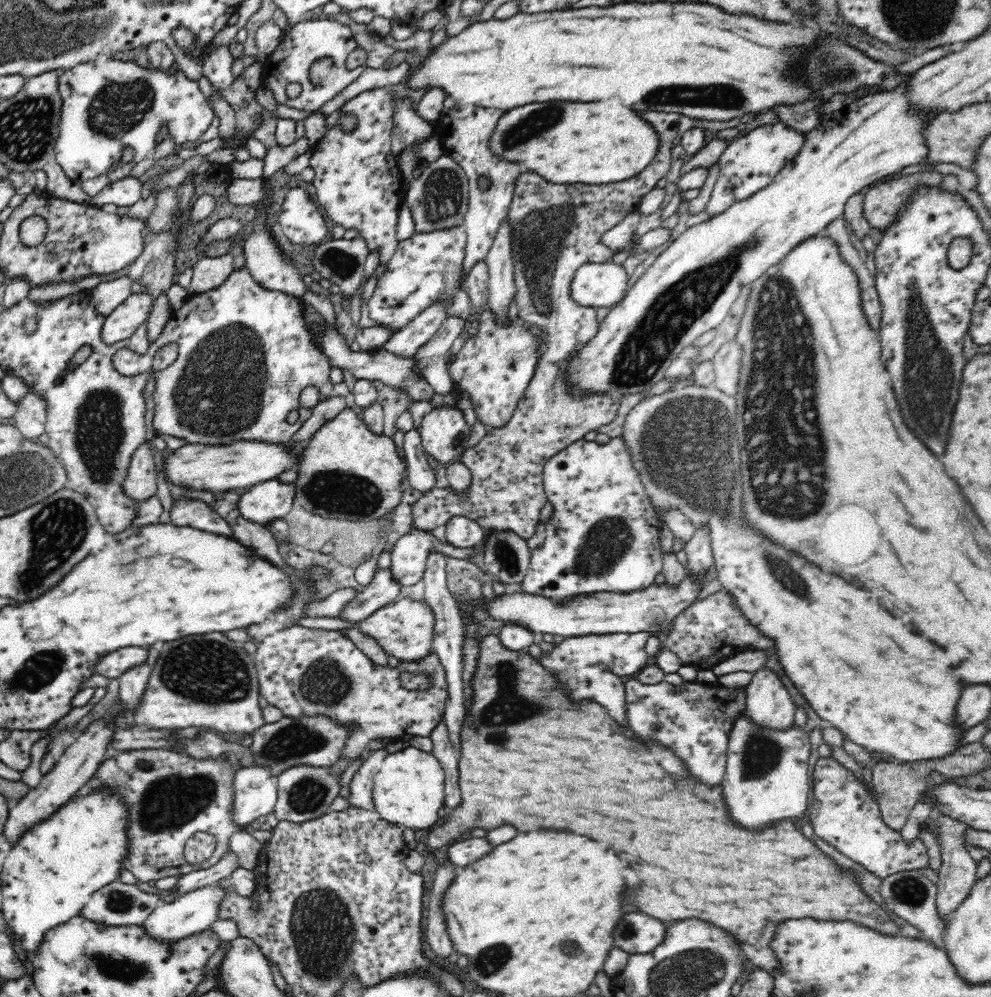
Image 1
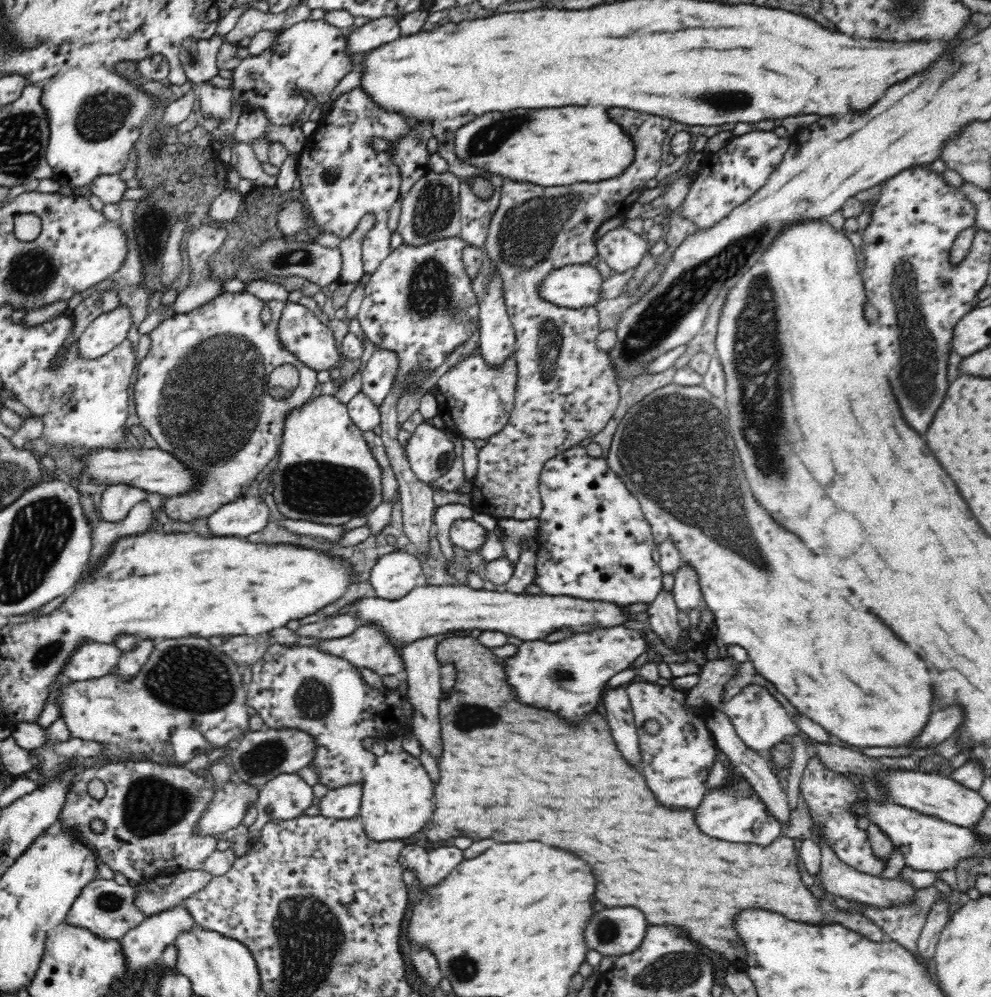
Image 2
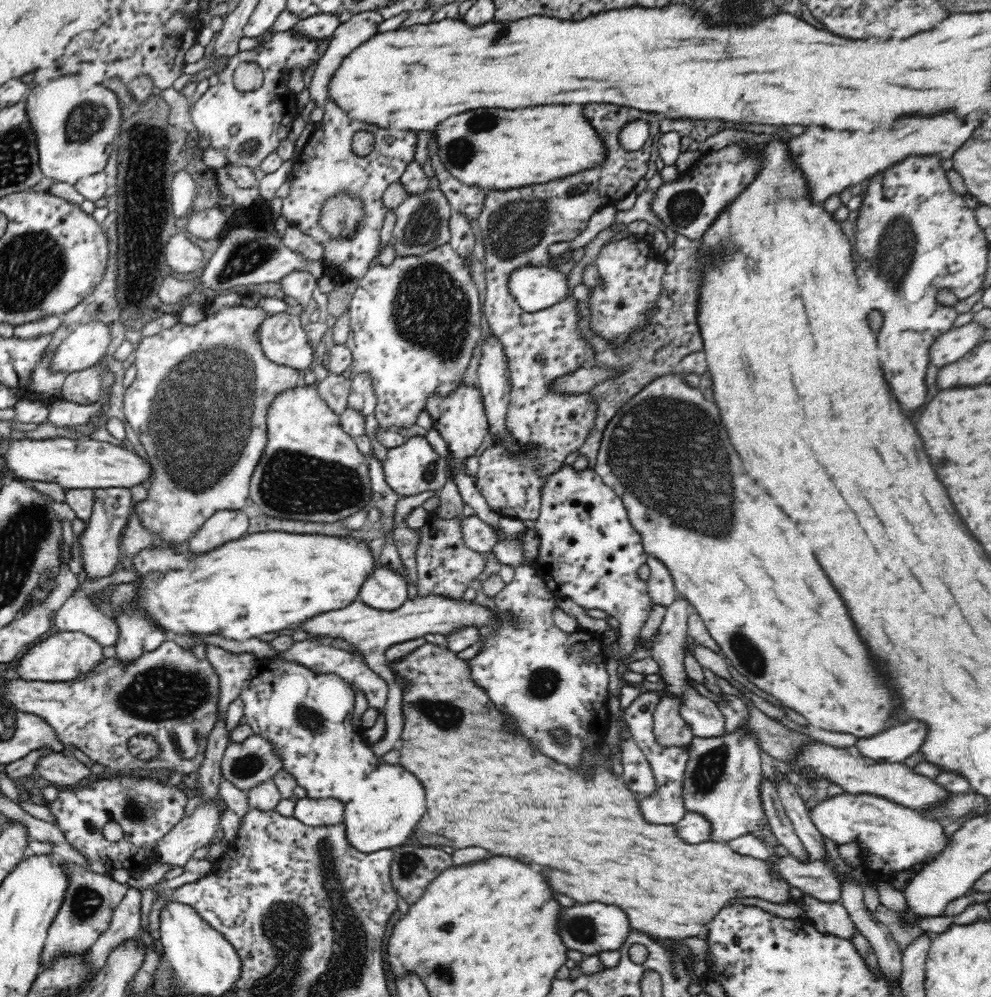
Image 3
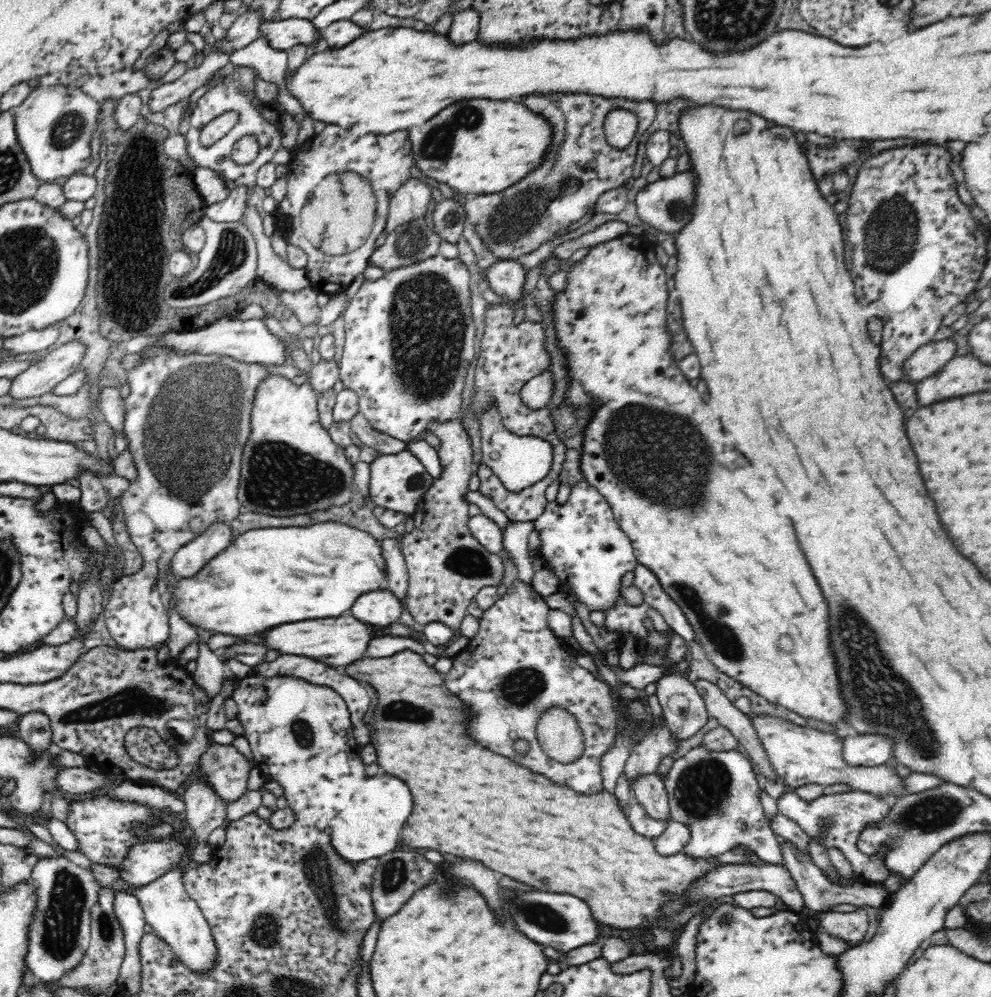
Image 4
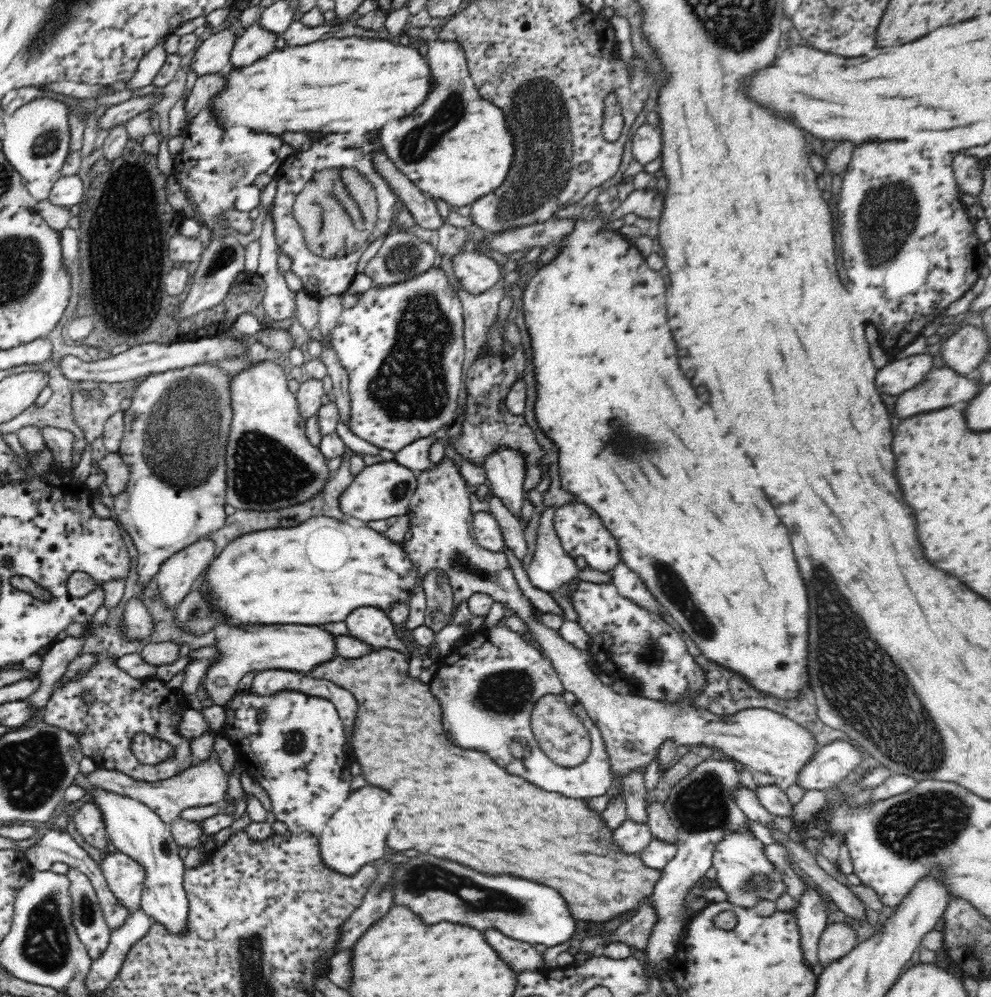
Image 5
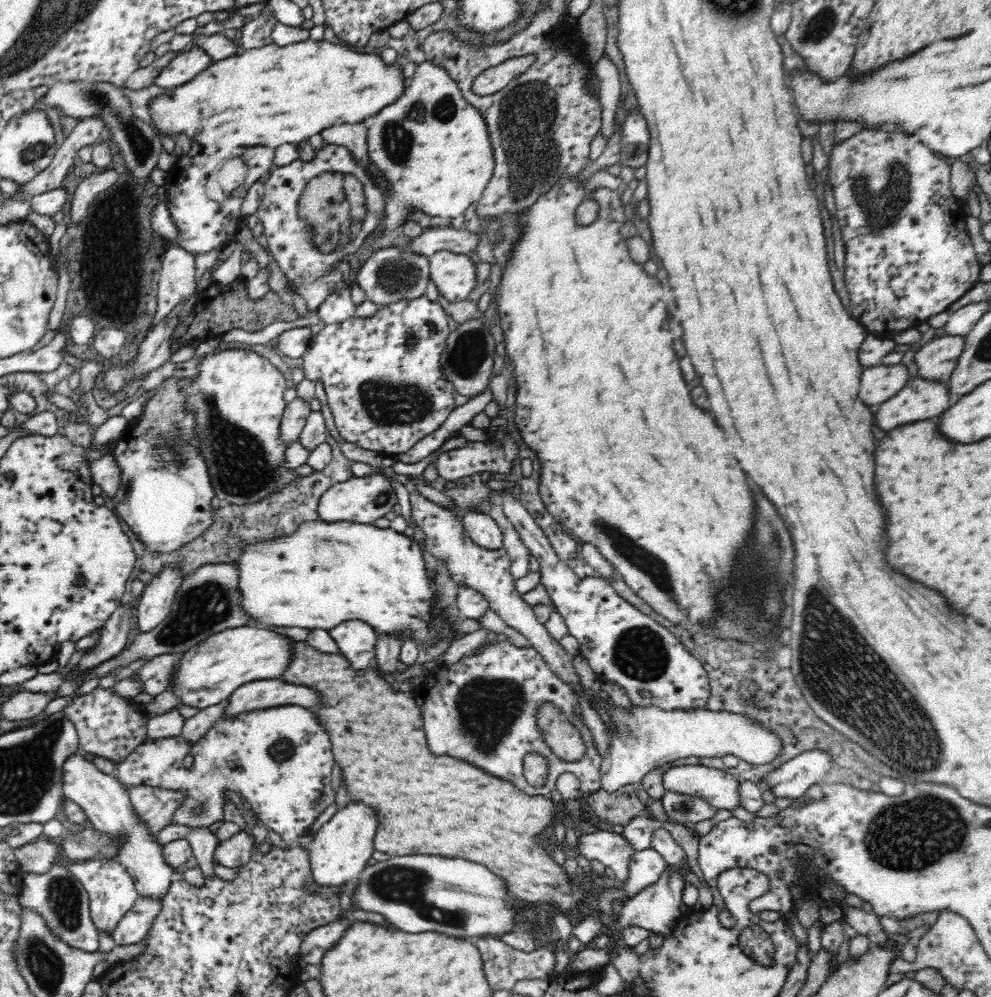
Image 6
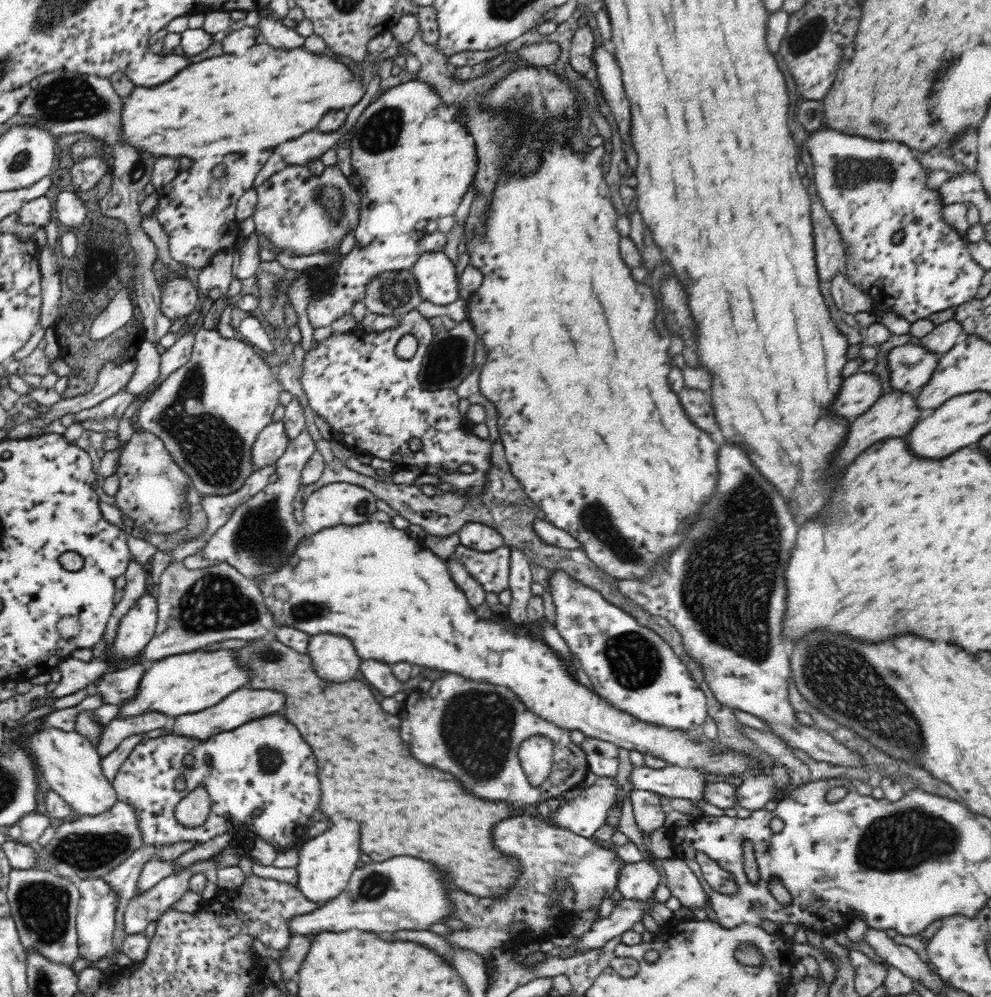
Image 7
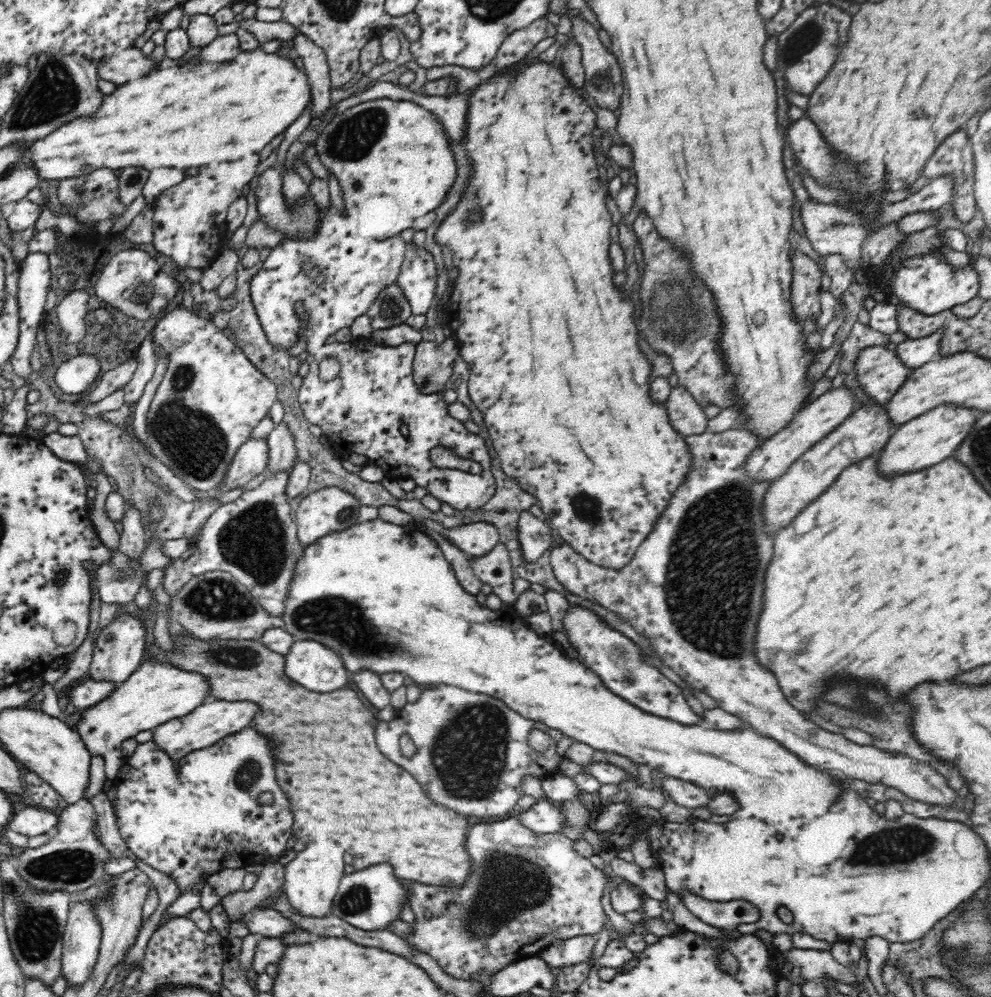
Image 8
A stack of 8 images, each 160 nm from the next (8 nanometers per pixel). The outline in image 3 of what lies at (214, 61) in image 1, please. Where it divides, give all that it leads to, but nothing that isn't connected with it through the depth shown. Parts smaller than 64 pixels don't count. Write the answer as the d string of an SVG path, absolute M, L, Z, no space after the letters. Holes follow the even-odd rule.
M277 32L270 38L266 46L258 46L249 51L242 51L228 58L227 66L218 75L218 83L209 87L208 91L192 106L191 119L194 129L200 140L207 143L203 148L224 151L224 167L250 167L254 169L270 156L280 143L286 139L290 132L291 124L298 115L296 107L296 94L288 87L288 74L292 68L306 70L310 62L316 62L328 48L329 42L324 40L317 44L308 38L295 38L292 32ZM244 62L256 62L263 71L263 83L253 92L239 92L232 82L232 76L238 66L244 66ZM237 124L239 131L231 134L230 126ZM244 140L259 140L258 150L251 155L240 155L238 146Z

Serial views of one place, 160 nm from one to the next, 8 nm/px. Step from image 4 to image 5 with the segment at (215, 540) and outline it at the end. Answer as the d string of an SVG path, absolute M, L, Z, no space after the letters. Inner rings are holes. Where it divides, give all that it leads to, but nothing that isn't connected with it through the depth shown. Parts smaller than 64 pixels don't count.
M200 538L173 554L159 567L154 578L158 583L156 595L167 610L177 604L201 582L206 566L214 558L214 541Z

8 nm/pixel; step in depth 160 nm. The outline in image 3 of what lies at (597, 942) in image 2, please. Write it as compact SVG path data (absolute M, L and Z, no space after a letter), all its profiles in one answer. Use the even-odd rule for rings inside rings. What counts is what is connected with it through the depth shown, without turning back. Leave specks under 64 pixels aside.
M576 902L570 908L560 910L560 939L567 950L579 951L584 956L598 955L601 951L619 950L631 932L626 913L616 906L601 902Z

